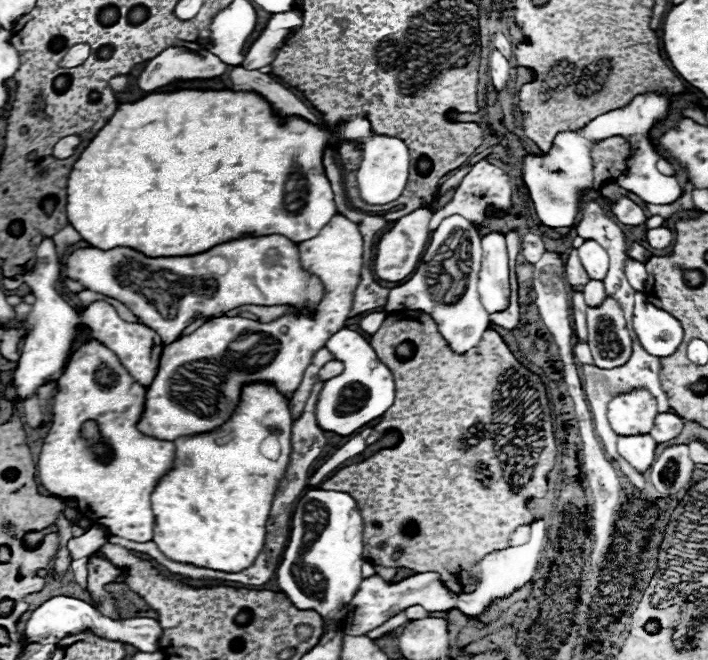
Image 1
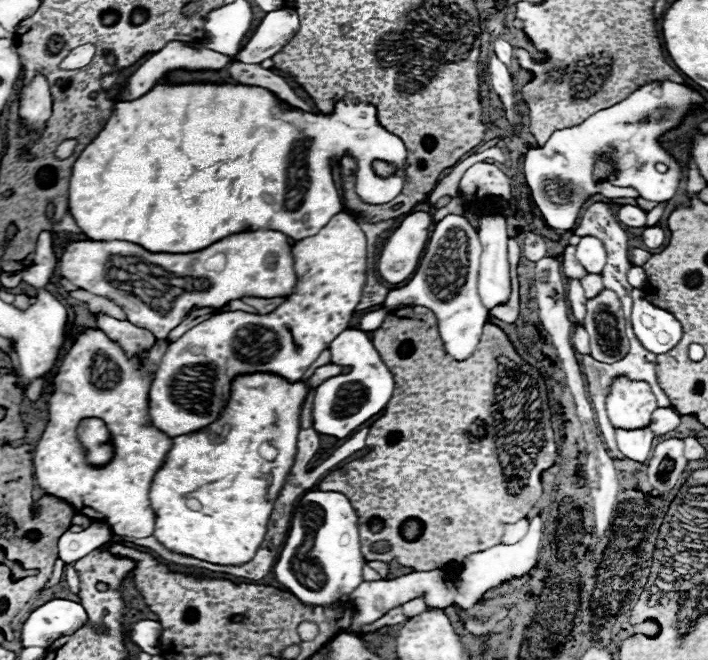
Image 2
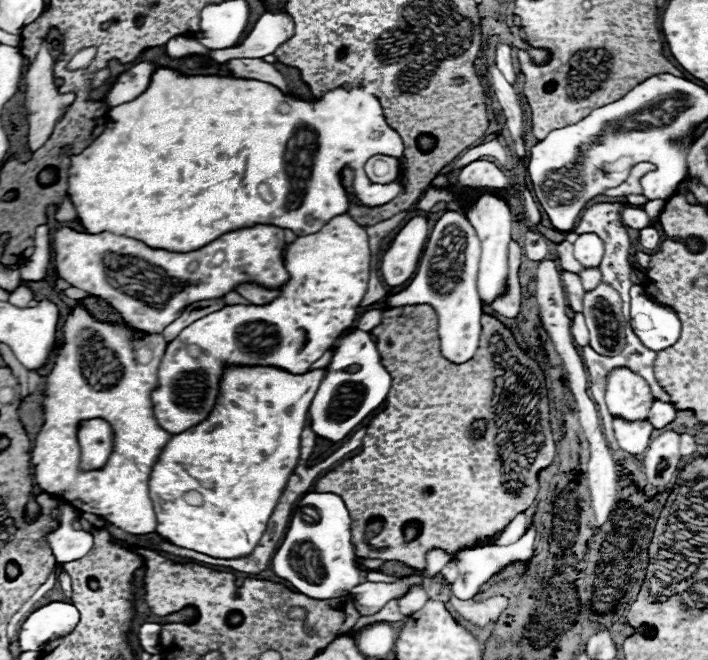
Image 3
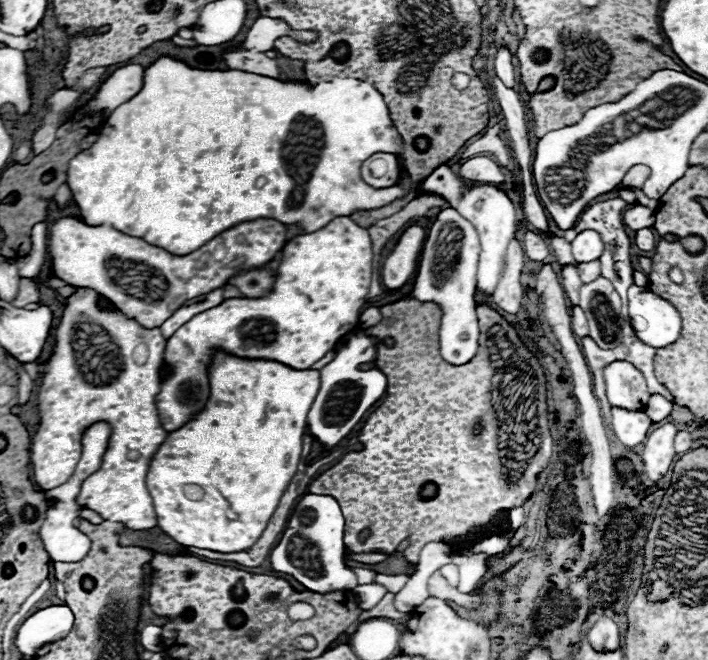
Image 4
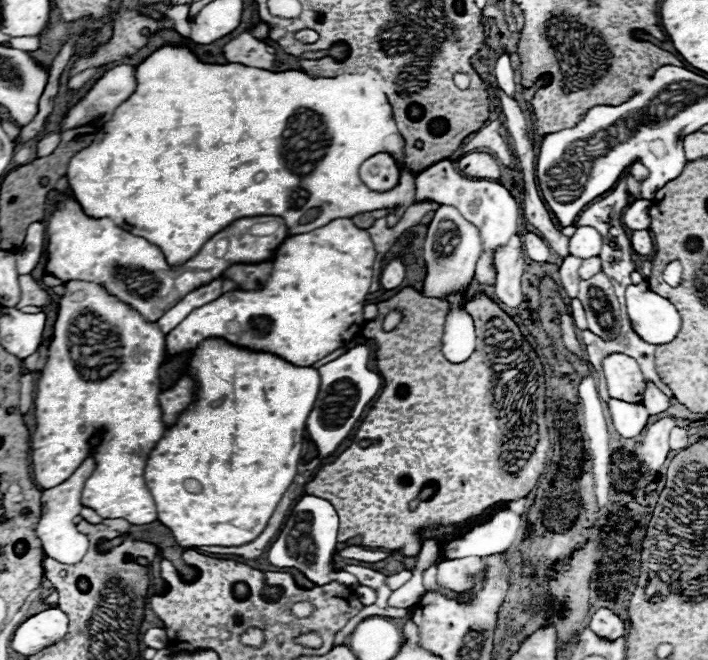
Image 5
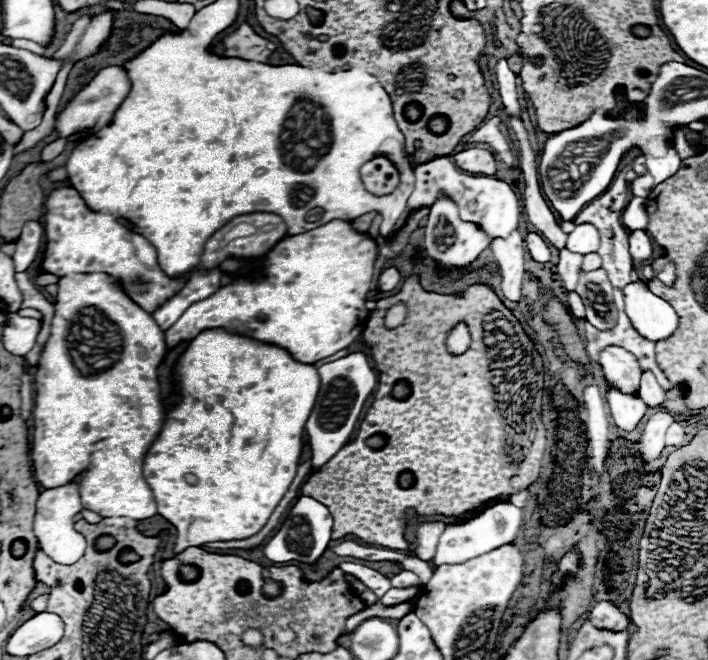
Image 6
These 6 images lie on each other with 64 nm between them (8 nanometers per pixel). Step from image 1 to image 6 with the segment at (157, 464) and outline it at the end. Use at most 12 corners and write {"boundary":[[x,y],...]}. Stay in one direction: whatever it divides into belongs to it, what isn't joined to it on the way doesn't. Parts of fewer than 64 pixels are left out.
{"boundary":[[62,276],[34,376],[34,480],[152,518],[164,330]]}

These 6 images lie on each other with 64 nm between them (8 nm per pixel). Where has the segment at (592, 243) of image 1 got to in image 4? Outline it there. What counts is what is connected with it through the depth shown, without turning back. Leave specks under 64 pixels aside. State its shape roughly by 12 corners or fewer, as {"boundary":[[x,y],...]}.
{"boundary":[[594,230],[580,232],[570,244],[576,262],[598,260],[604,242]]}

